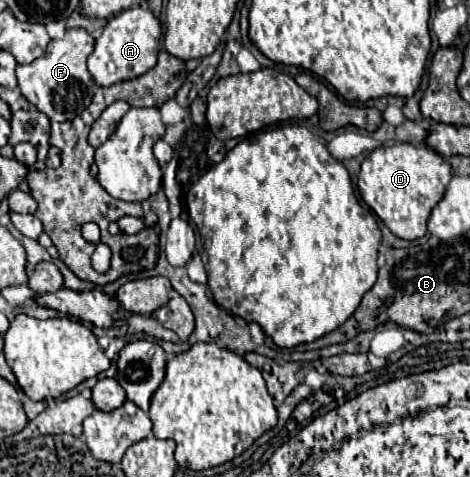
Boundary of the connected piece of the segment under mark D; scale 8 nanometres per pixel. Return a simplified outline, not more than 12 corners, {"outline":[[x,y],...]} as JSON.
{"outline":[[410,143],[376,147],[358,193],[396,237],[426,235],[450,163]]}

